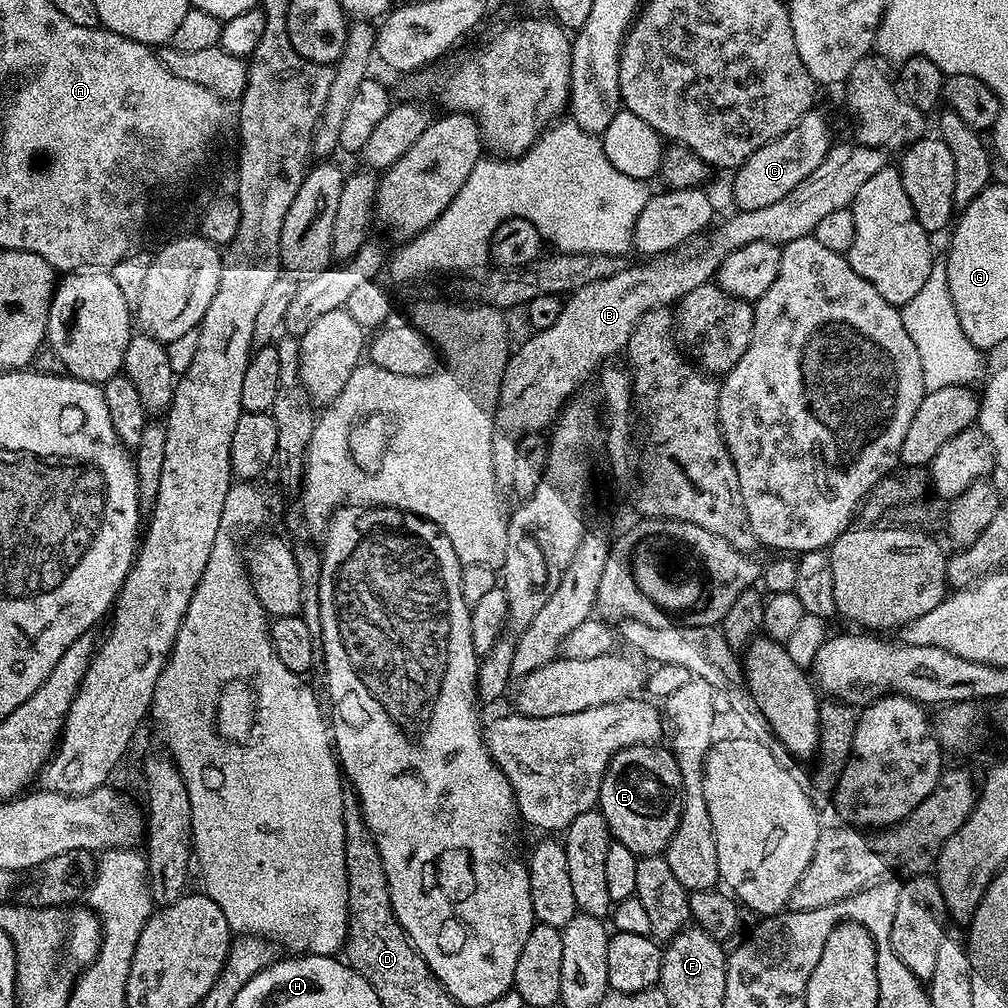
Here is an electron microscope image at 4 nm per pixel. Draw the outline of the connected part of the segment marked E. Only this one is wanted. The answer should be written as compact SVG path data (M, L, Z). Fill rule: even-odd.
M639 744L626 748L608 763L602 778L598 811L604 815L613 841L639 858L659 856L667 849L671 838L666 838L666 830L673 830L674 822L648 822L648 806L652 800L660 798L668 784L680 787L680 771L672 757L672 749L660 744Z

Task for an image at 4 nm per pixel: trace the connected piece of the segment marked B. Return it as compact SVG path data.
M855 142L833 143L832 147L828 149L822 166L818 166L818 170L814 170L814 174L810 174L810 178L806 178L798 186L794 186L794 190L790 190L790 194L786 194L786 198L778 198L778 202L774 202L770 206L762 206L762 210L737 211L736 216L730 217L725 224L718 225L719 223L717 223L699 241L701 244L697 248L689 247L684 250L689 250L689 252L676 250L671 254L661 254L647 262L640 262L644 264L636 264L633 268L621 267L620 271L614 273L610 278L592 282L590 286L582 286L577 292L571 293L564 300L564 309L562 314L558 314L558 322L554 322L554 326L550 326L550 330L532 332L529 340L517 352L515 349L508 357L508 365L502 374L492 437L490 438L490 459L493 461L494 478L497 485L504 490L511 489L514 482L518 442L522 442L522 438L529 436L531 432L543 433L555 425L556 418L564 409L565 404L579 393L576 391L583 386L584 379L603 360L608 360L611 356L618 355L619 352L621 355L627 349L630 334L636 323L642 318L642 314L646 314L646 310L675 305L686 294L690 294L690 290L694 290L694 286L709 283L720 269L723 260L734 250L738 250L742 246L750 246L750 242L770 242L783 246L794 242L794 238L813 235L818 222L822 222L822 218L827 218L834 210L849 207L858 194L859 188L871 176L878 174L878 170L886 167L884 154L886 154L884 148L871 148Z

